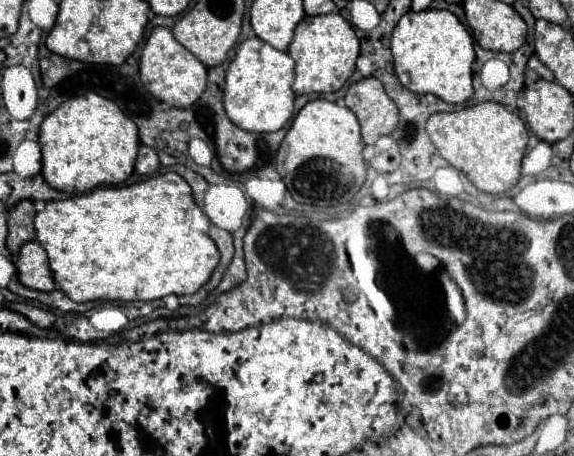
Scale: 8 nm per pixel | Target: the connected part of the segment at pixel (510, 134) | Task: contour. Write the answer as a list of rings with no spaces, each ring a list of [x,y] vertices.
[[[481,102],[457,112],[439,112],[427,120],[427,132],[439,154],[461,170],[481,192],[501,194],[521,178],[521,158],[527,148],[527,128],[523,120],[497,102]]]

